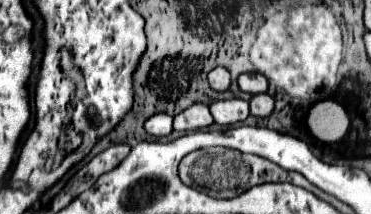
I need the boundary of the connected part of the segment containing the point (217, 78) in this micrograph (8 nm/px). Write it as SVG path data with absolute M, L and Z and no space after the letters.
M215 67L213 71L209 71L209 85L215 91L227 91L229 83L231 83L231 77L225 67Z

